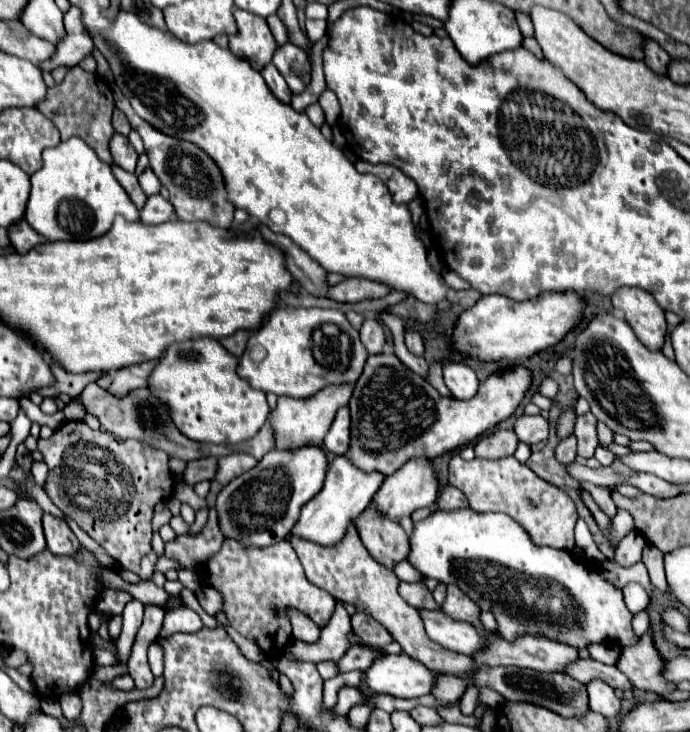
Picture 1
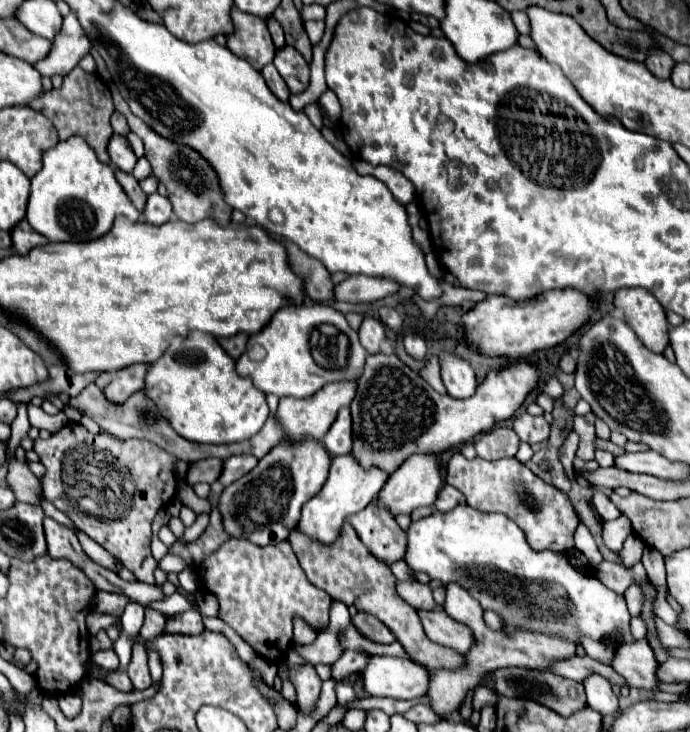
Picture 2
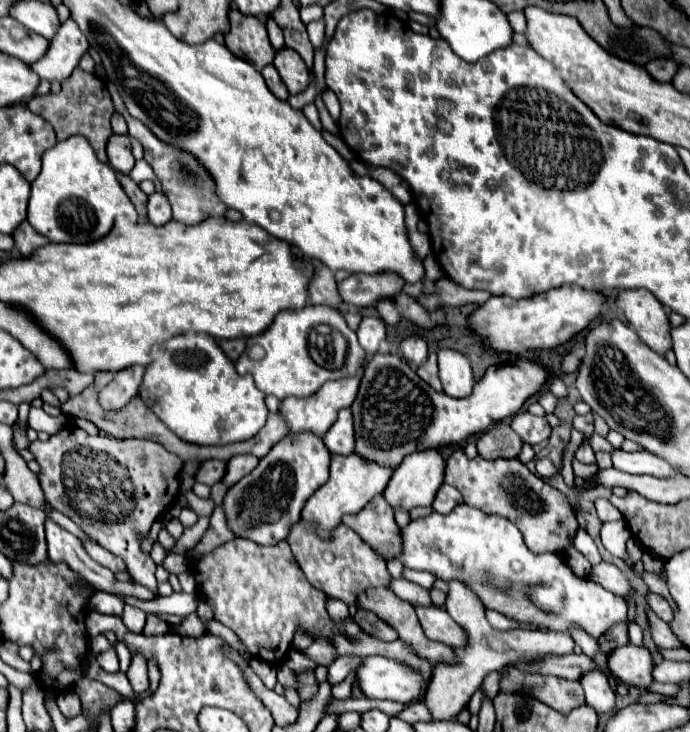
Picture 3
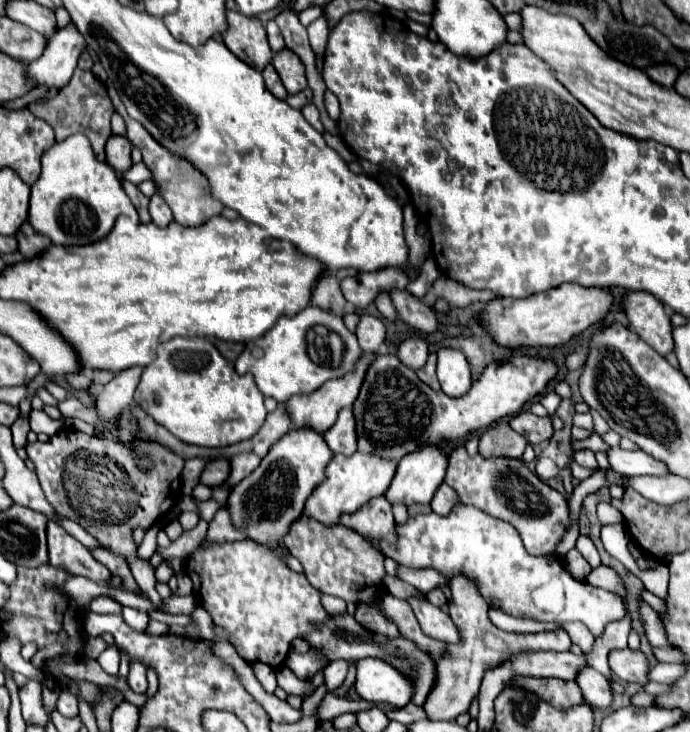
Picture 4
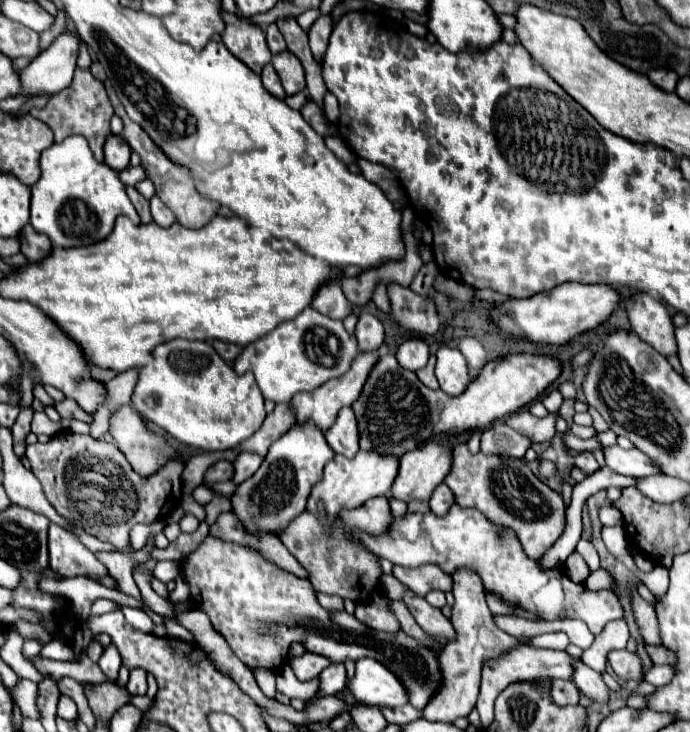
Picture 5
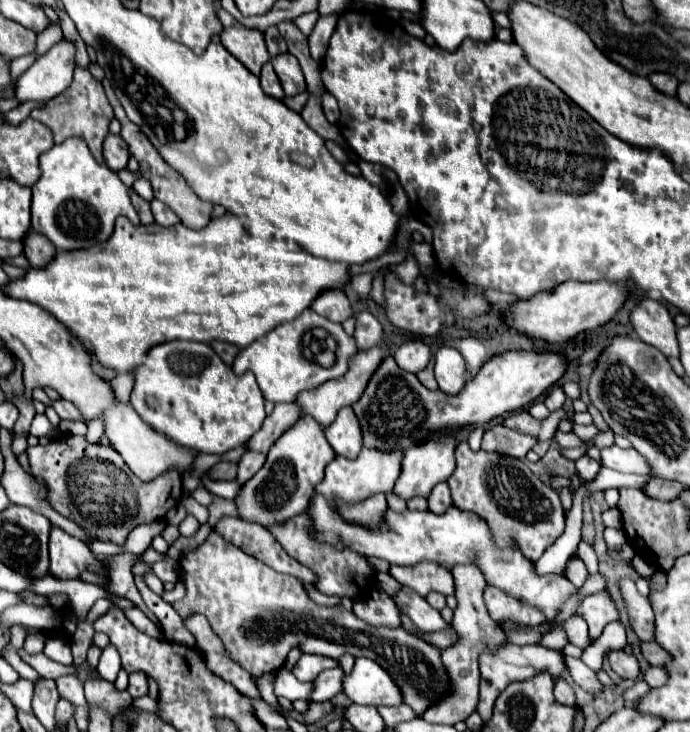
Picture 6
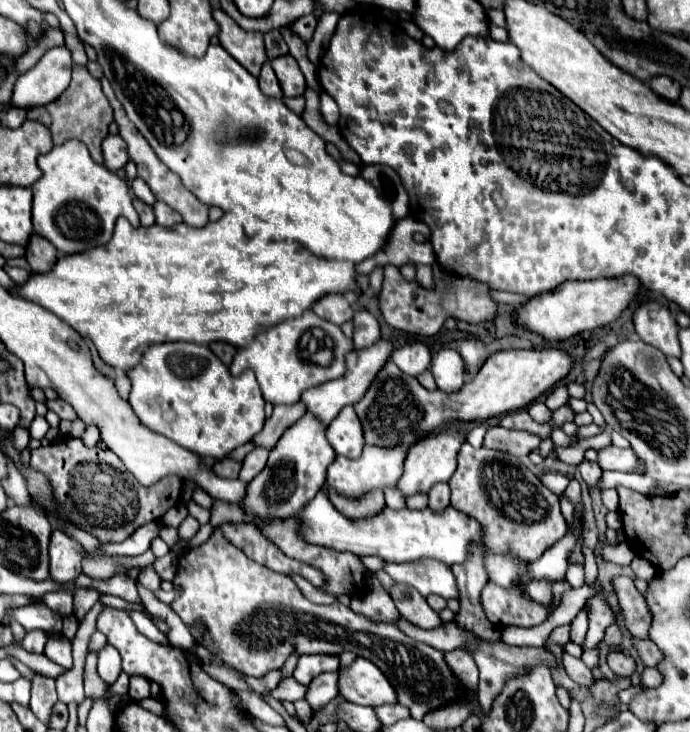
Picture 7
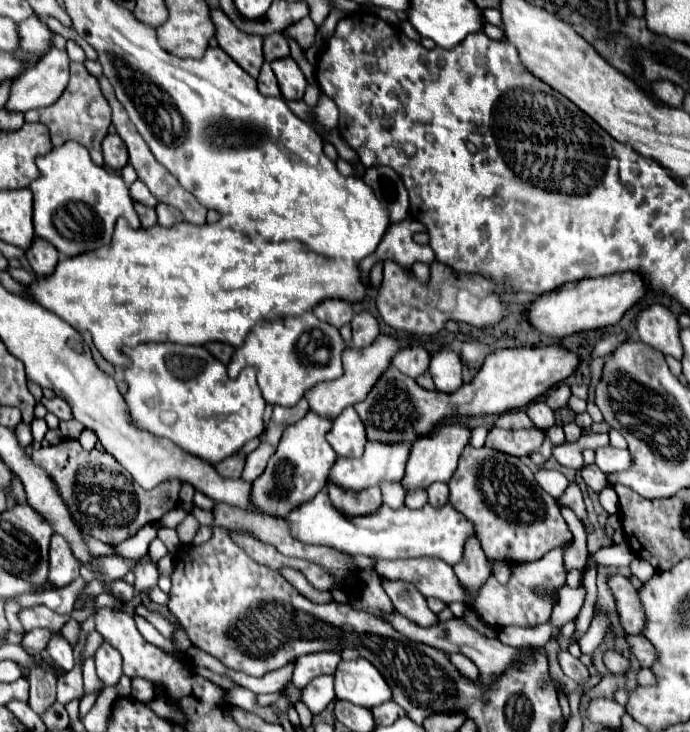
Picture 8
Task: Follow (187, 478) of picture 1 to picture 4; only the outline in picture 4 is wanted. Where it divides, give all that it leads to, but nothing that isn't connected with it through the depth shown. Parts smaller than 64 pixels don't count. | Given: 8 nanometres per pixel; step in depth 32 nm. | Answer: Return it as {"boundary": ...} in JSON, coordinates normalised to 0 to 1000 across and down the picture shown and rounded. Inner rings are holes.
{"boundary":[[[319,626],[304,628],[290,648],[290,658],[299,664],[325,661],[328,653],[330,653],[330,628],[319,628]]]}

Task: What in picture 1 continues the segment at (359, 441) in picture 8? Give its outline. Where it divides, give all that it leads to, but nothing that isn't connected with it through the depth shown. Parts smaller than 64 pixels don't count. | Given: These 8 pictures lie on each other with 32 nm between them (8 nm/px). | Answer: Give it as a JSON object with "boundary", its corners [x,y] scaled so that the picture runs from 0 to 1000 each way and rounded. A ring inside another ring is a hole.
{"boundary":[[[499,555],[487,563],[487,571],[470,598],[470,609],[484,620],[499,620],[504,615],[504,601],[507,601],[507,563],[504,555]]]}

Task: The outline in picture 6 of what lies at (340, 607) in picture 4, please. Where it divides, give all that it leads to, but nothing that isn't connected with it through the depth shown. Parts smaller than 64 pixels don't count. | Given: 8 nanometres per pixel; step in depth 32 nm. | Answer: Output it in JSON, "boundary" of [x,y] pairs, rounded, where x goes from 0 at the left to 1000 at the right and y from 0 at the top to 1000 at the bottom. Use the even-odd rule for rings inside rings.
{"boundary":[[[446,798],[446,809],[452,809],[452,820],[458,820],[464,828],[493,828],[493,817],[490,814],[475,814],[475,811],[464,811],[452,803],[452,798]]]}

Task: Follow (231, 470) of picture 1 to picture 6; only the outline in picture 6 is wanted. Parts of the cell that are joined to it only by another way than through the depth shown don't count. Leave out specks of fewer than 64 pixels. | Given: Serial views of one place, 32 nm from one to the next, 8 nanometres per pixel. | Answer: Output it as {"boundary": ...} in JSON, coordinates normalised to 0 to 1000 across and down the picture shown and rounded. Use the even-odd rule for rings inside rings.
{"boundary":[[[354,617],[351,626],[345,628],[345,648],[342,648],[342,658],[354,661],[357,656],[362,656],[383,634],[386,623],[377,617]]]}

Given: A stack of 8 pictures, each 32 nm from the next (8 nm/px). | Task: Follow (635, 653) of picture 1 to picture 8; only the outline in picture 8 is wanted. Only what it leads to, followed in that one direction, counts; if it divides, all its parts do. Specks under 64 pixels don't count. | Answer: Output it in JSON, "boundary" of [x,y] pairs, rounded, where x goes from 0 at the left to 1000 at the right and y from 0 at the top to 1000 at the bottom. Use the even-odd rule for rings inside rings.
{"boundary":[[[881,888],[881,891],[875,893],[875,907],[878,907],[881,915],[890,918],[890,921],[907,921],[907,918],[913,915],[913,902],[904,899],[901,893],[890,891],[890,888]]]}

